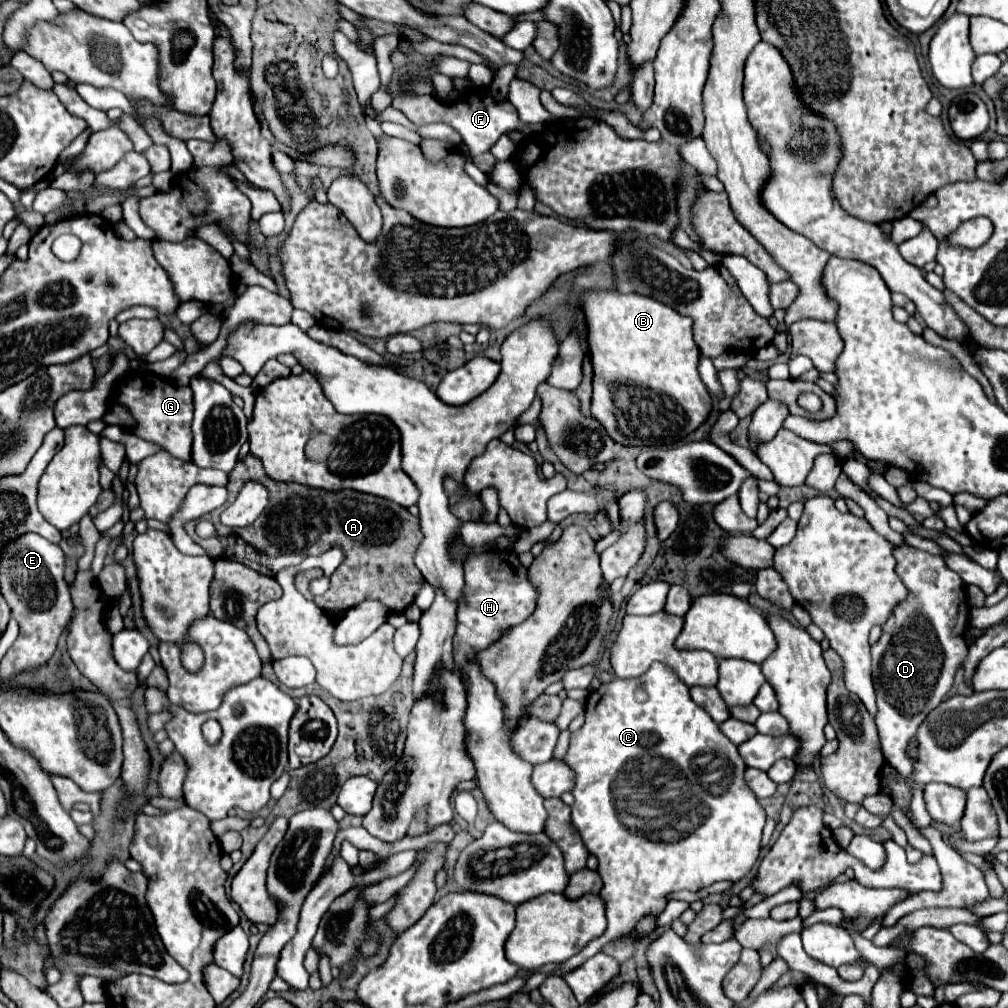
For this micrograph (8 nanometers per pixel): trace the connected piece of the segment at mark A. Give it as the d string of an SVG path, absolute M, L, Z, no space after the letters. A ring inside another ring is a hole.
M251 453L243 461L237 461L233 471L229 473L227 491L229 491L227 503L201 517L215 525L217 537L237 535L245 539L249 545L253 545L257 551L267 553L267 555L277 555L285 551L303 553L301 541L305 541L305 555L321 555L333 547L343 549L345 561L331 575L331 589L325 595L313 597L307 591L309 581L319 577L321 571L303 571L295 577L297 589L307 599L315 601L323 611L341 613L365 599L381 599L393 611L403 611L413 601L415 593L419 591L421 573L417 571L413 563L413 551L417 549L417 543L421 541L421 529L419 529L419 519L413 517L405 507L389 499L359 493L353 489L323 491L323 489L313 489L313 487L305 487L297 483L273 481L265 473L259 459ZM249 479L257 479L265 483L265 487L269 487L271 491L269 505L265 513L261 513L261 517L251 527L229 529L219 521L219 515L225 509L225 505L235 501L237 491L241 491L243 481L249 481Z

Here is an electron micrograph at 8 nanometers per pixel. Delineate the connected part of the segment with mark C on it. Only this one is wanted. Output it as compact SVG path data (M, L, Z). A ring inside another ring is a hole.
M653 663L637 679L615 679L601 685L595 693L589 693L585 723L571 735L565 763L575 773L571 821L587 851L599 861L597 873L603 879L599 895L605 901L609 925L601 937L593 939L575 957L565 961L559 971L555 971L557 975L579 967L579 963L599 953L611 939L633 931L643 915L659 915L667 905L667 893L681 889L701 891L717 881L739 881L747 877L757 863L765 809L743 781L743 771L747 767L737 755L737 747L721 735L719 725L691 701L689 687L665 665ZM699 755L713 755L719 763L691 763ZM647 807L673 811L675 817L665 819L665 813L659 813L659 819L647 819L641 813Z

